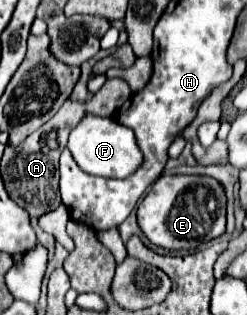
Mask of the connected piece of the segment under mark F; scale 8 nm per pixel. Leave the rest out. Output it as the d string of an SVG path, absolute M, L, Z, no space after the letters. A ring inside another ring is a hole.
M87 115L69 135L69 151L73 153L77 165L91 175L99 175L99 177L129 177L129 173L133 173L141 161L141 149L137 147L135 135L129 127L117 123L111 117L93 117Z

